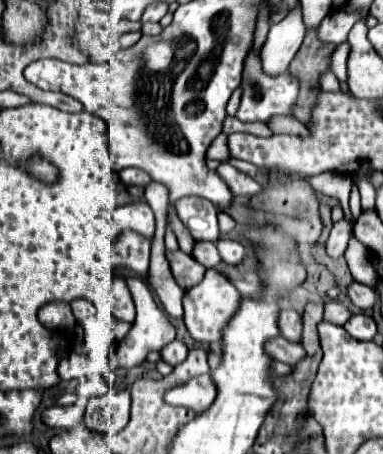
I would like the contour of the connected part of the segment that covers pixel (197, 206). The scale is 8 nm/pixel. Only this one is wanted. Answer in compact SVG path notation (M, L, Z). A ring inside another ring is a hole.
M183 196L183 198L177 200L175 208L177 208L179 220L185 226L189 222L189 218L193 218L193 216L199 216L203 220L203 236L195 234L197 240L217 240L217 236L219 236L217 210L215 210L215 206L209 200L197 198L197 196Z

